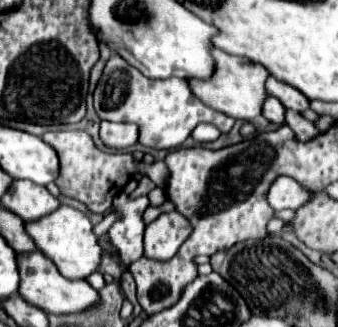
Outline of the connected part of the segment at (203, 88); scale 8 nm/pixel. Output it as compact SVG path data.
M219 48L211 50L211 56L215 60L215 70L211 74L209 80L189 80L189 88L193 92L193 96L197 96L205 106L219 110L223 114L233 116L235 120L255 120L257 116L261 116L261 104L265 100L265 80L269 78L269 72L255 62L249 62L247 58L239 58L239 56L231 56L225 54Z

